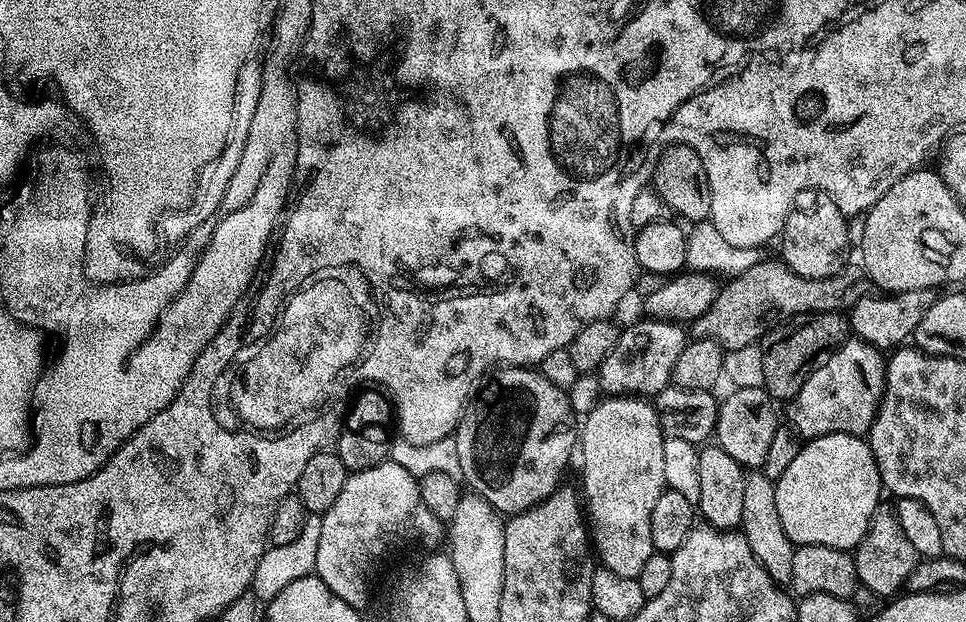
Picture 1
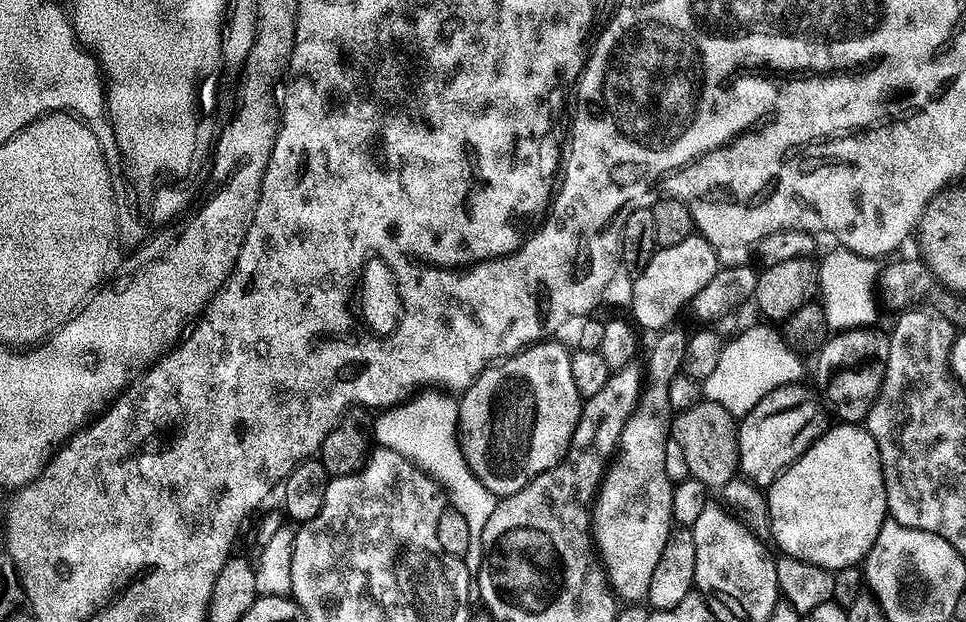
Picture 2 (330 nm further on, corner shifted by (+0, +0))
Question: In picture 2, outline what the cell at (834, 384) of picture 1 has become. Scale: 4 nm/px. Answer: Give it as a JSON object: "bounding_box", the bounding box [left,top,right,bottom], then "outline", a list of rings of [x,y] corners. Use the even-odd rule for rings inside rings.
{"bounding_box":[739,382,829,488],"outline":[[[800,382],[787,384],[766,394],[739,421],[739,471],[745,480],[752,480],[759,488],[770,487],[829,427],[825,401],[802,385]]]}

